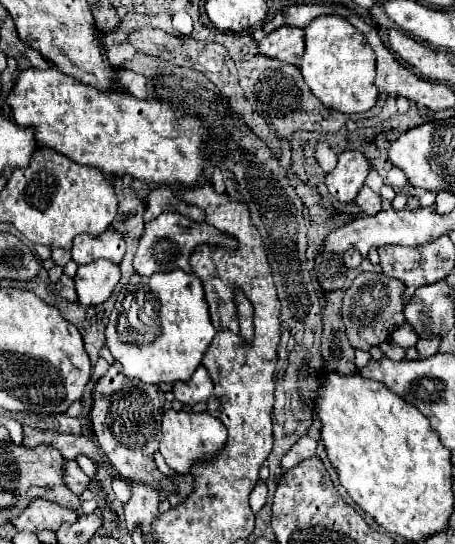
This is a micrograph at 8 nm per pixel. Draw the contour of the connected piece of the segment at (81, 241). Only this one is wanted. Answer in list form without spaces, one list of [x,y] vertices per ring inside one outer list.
[[[108,227],[100,235],[76,235],[74,237],[74,247],[72,247],[72,259],[78,265],[92,263],[94,259],[110,259],[112,263],[120,263],[126,253],[126,243],[124,237],[118,231],[112,231]]]

